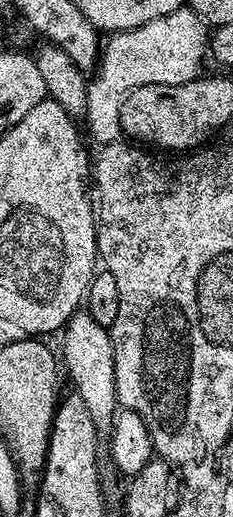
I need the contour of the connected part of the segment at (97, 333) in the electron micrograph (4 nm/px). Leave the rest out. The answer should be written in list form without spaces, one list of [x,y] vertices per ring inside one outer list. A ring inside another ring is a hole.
[[[81,309],[69,318],[61,337],[59,355],[63,360],[64,370],[65,367],[69,370],[69,379],[73,382],[72,390],[83,397],[83,405],[87,405],[87,413],[91,413],[91,421],[97,426],[98,432],[108,432],[113,425],[113,416],[119,410],[115,393],[115,353],[110,328],[99,325],[95,317]]]

